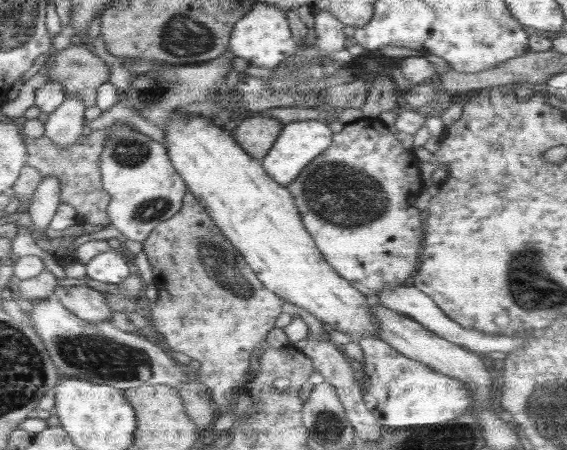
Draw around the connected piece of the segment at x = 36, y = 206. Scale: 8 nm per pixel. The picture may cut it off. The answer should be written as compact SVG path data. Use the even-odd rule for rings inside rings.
M46 176L34 190L32 203L29 205L29 214L32 223L36 226L39 237L46 236L45 229L53 216L58 212L60 203L60 180L58 176Z

